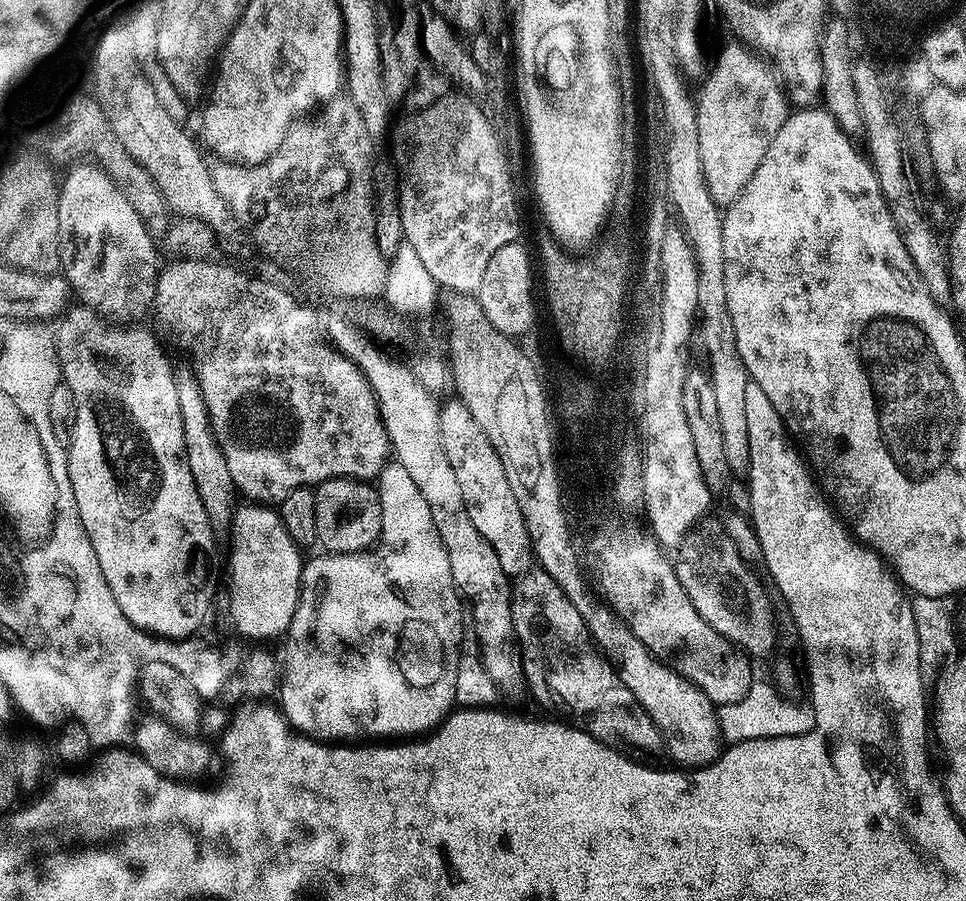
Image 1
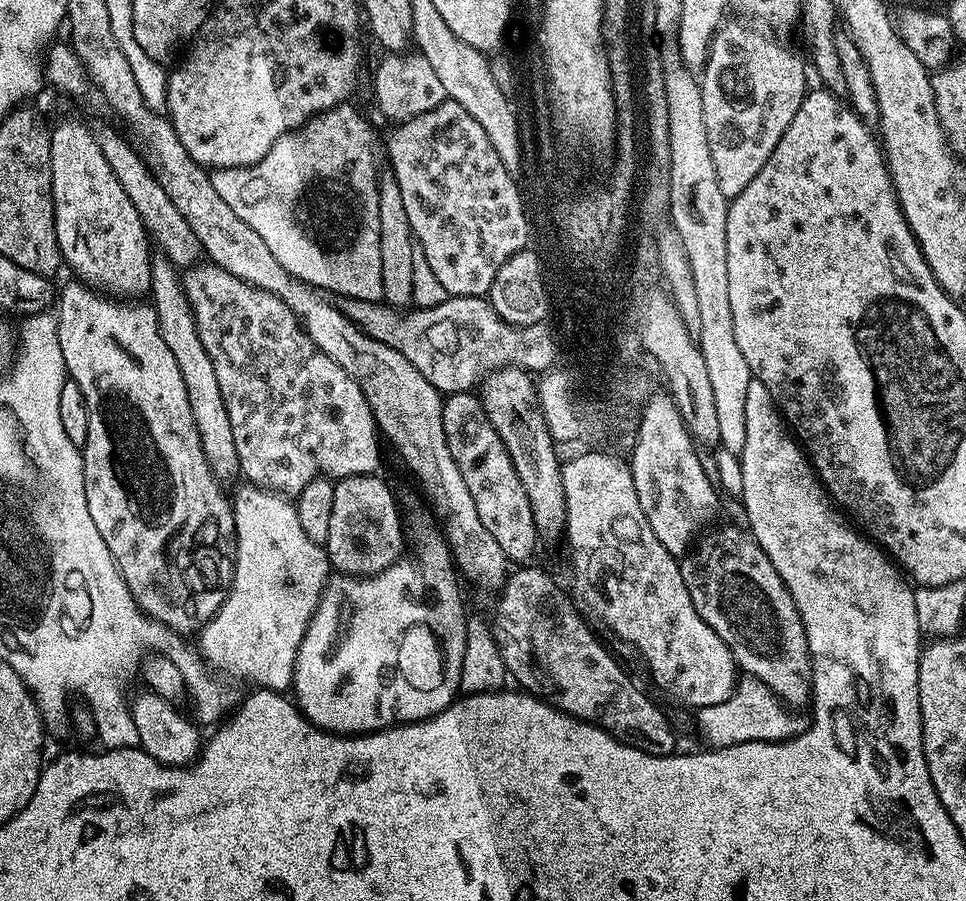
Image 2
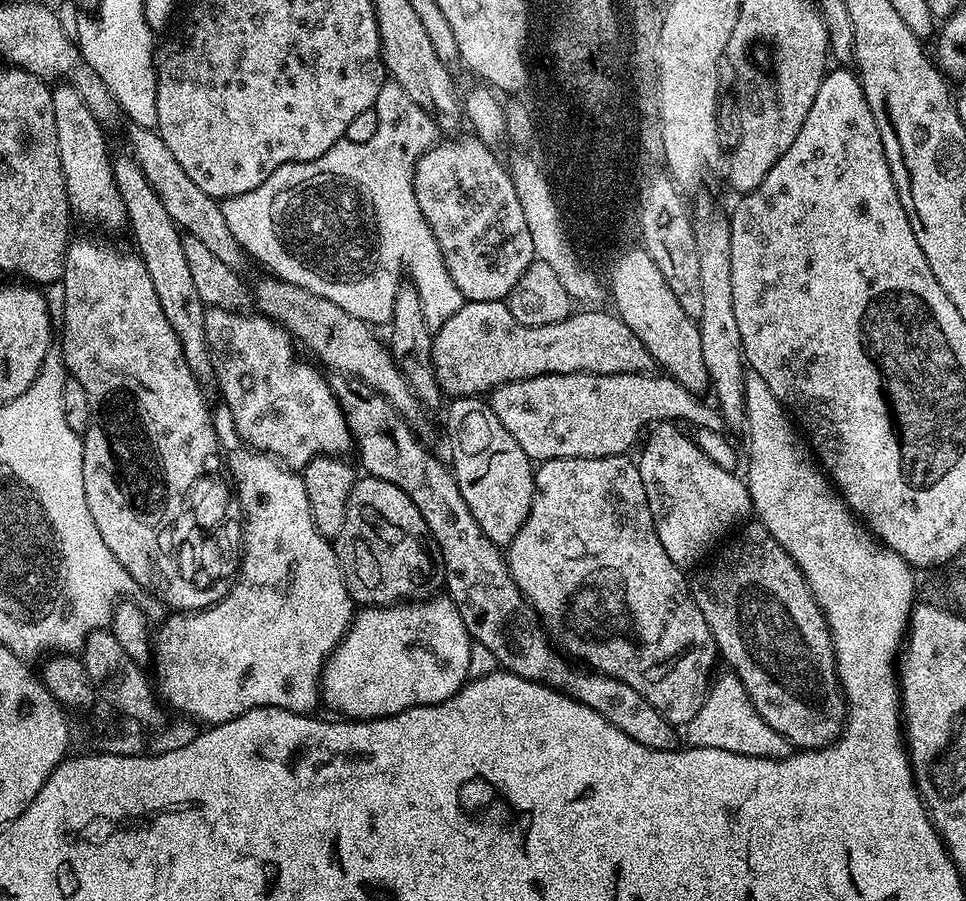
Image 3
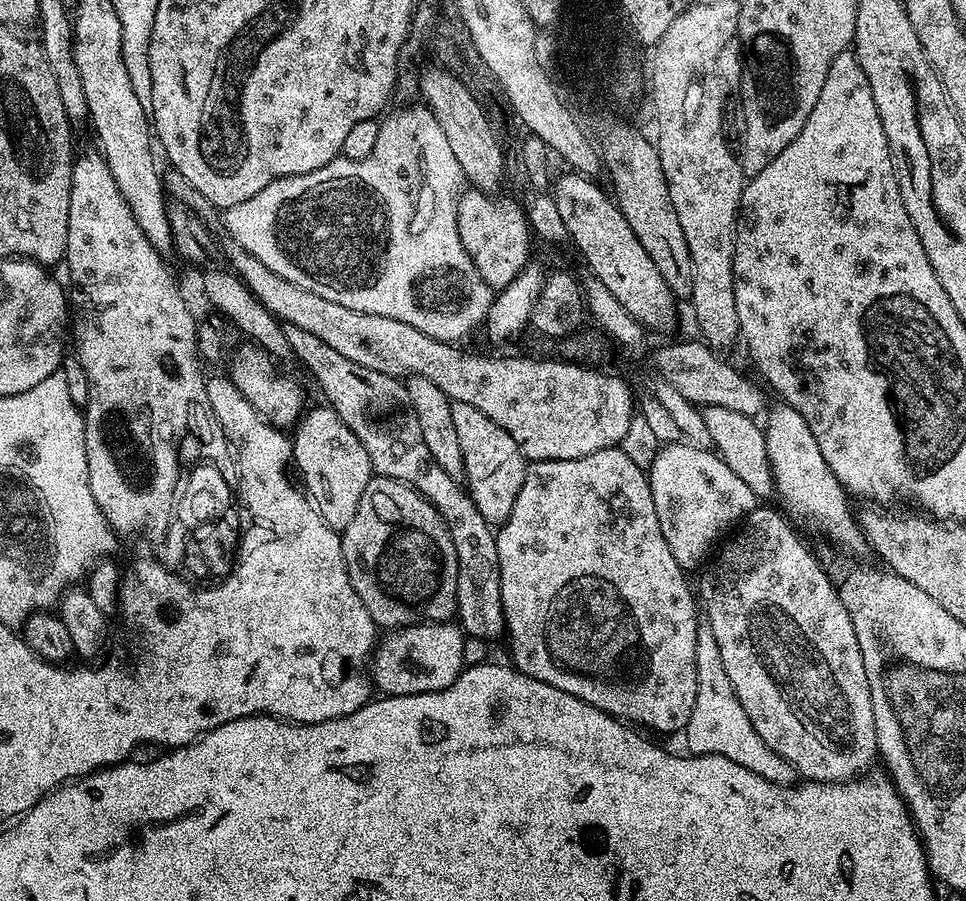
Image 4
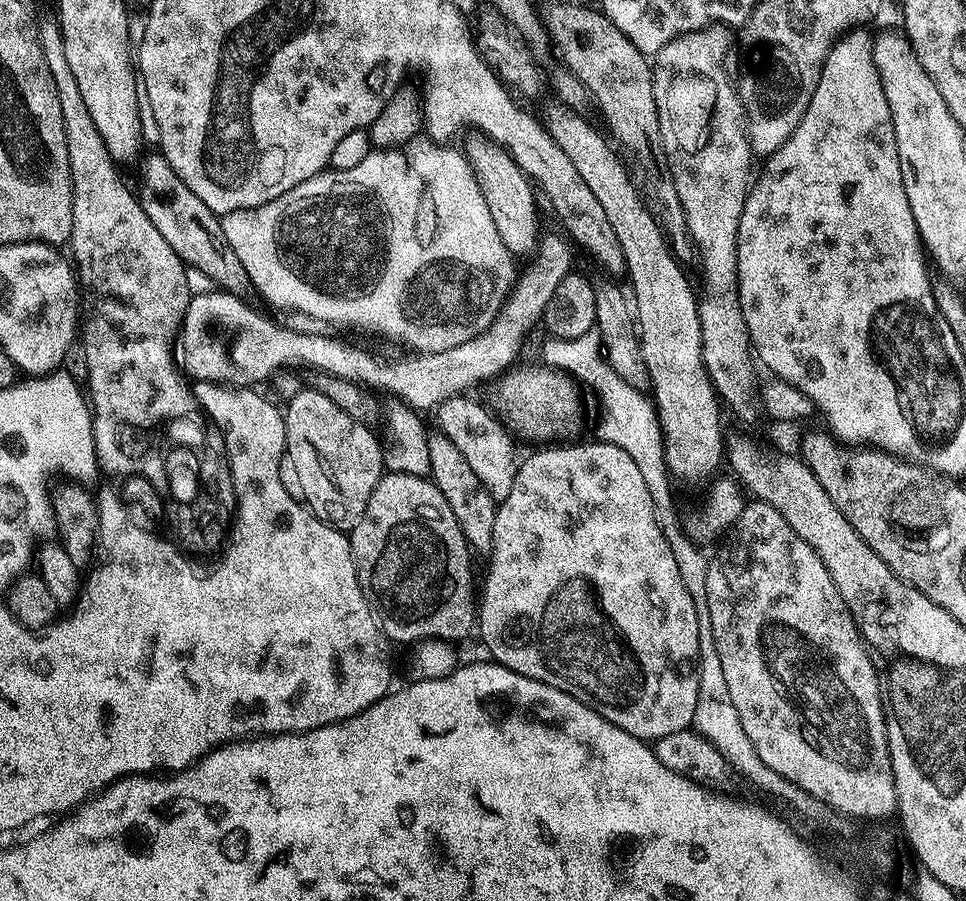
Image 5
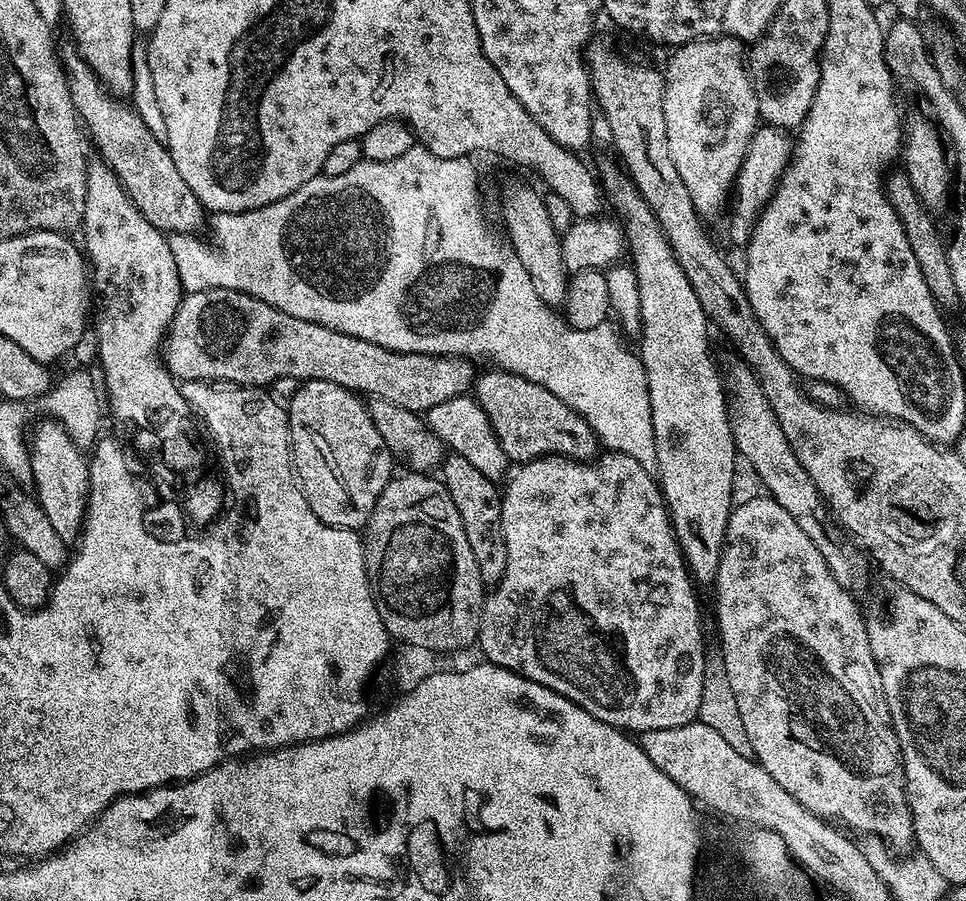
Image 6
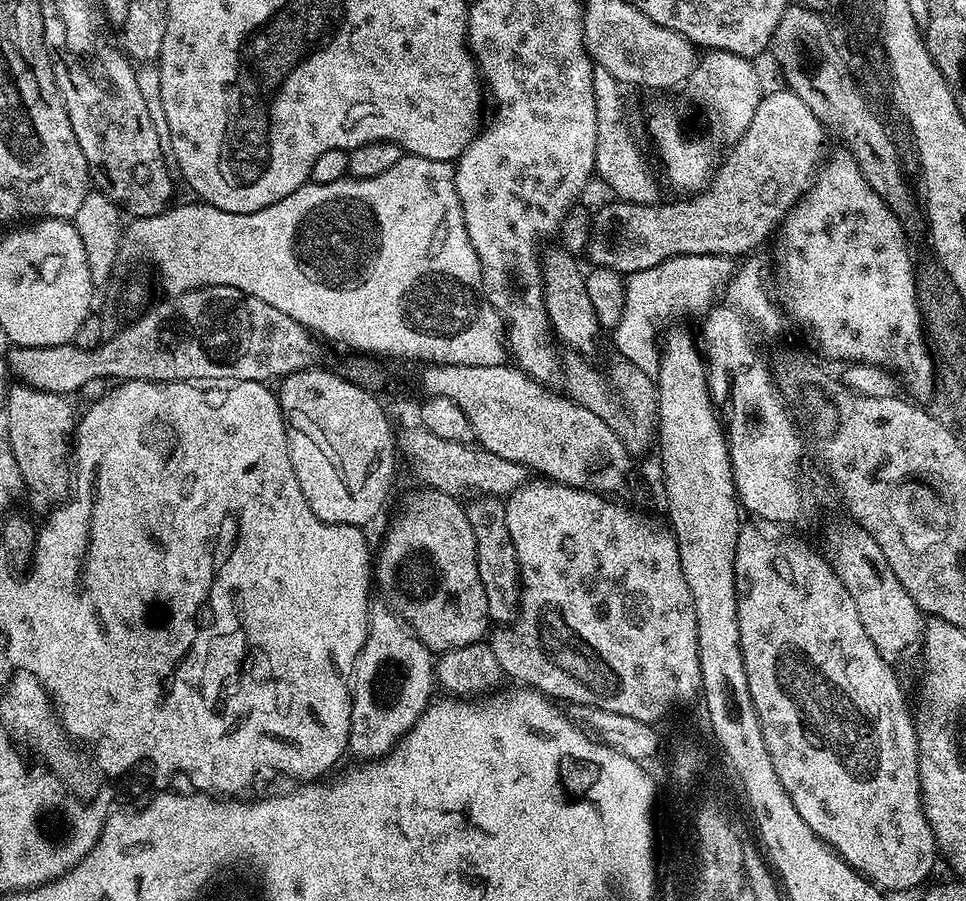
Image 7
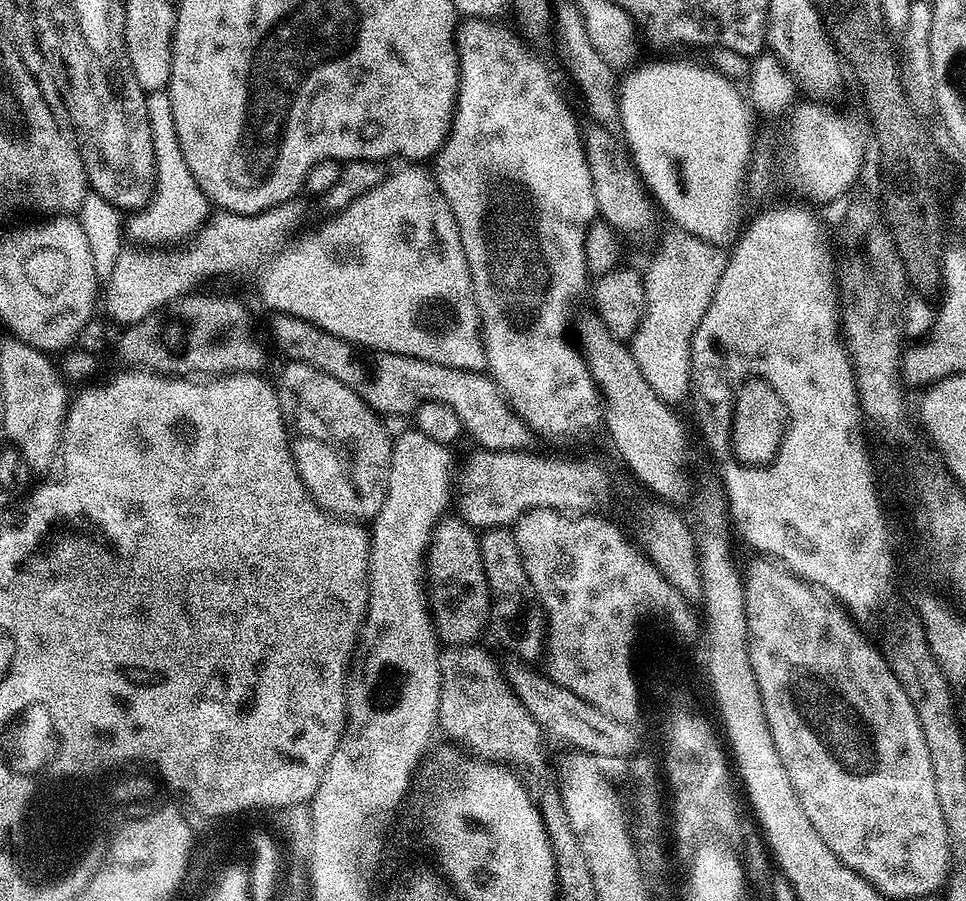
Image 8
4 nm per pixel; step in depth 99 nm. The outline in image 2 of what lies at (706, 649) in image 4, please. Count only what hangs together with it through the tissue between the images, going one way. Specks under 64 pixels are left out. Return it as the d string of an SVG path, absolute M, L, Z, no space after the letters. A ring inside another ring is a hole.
M741 675L736 689L718 706L706 706L695 713L700 732L709 740L712 748L725 748L742 742L778 742L789 740L807 730L810 720L807 715L793 710L779 700L769 688L757 686L752 676Z

